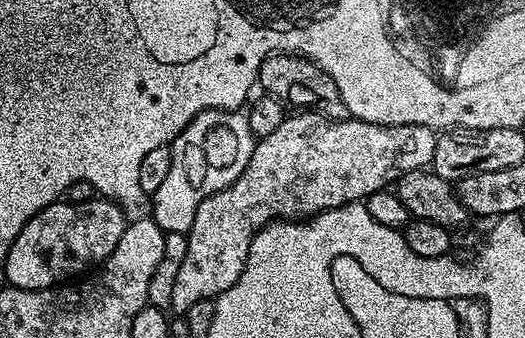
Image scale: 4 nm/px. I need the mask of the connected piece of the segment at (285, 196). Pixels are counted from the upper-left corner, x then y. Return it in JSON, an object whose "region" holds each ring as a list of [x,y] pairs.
{"region":[[[299,110],[294,114],[296,116],[284,118],[273,134],[256,143],[249,166],[245,166],[237,182],[205,198],[205,202],[197,206],[197,218],[193,218],[193,226],[186,233],[185,262],[181,262],[177,282],[173,285],[172,313],[185,314],[189,306],[202,300],[214,300],[229,290],[245,266],[253,238],[272,220],[306,221],[320,212],[328,212],[330,208],[366,201],[369,194],[390,189],[405,174],[426,169],[433,158],[437,135],[433,128],[420,124],[370,124],[354,118],[330,120],[310,110]]]}

